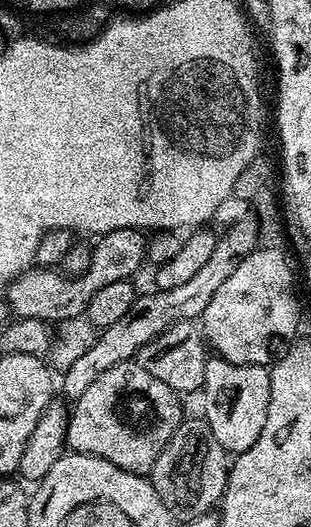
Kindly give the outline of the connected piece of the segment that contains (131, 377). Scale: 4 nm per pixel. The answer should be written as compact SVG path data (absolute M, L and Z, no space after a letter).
M135 360L118 363L110 367L110 371L102 371L102 375L98 375L98 379L94 379L94 383L90 383L90 387L86 387L86 391L82 391L82 395L71 406L67 448L74 453L106 459L127 473L151 474L154 459L158 459L162 447L166 447L170 435L174 435L182 420L180 401L181 398L170 387L166 387L162 379L154 379L150 371L142 371Z

